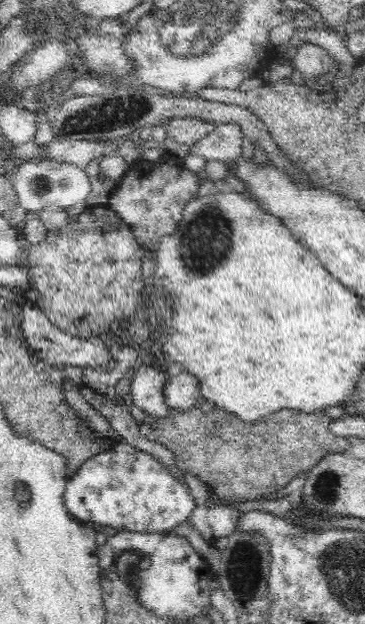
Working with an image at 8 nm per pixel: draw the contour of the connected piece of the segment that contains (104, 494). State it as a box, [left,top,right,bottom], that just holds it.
[64,441,197,533]

